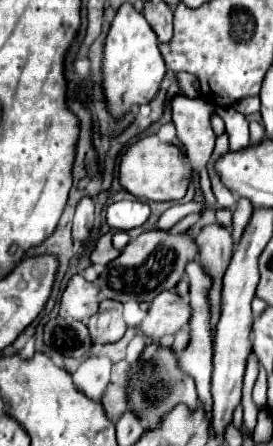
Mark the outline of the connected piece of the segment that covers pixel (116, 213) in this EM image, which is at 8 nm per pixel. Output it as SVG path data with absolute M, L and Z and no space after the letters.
M118 201L108 207L108 225L120 231L128 231L140 227L148 221L150 207L140 201Z

